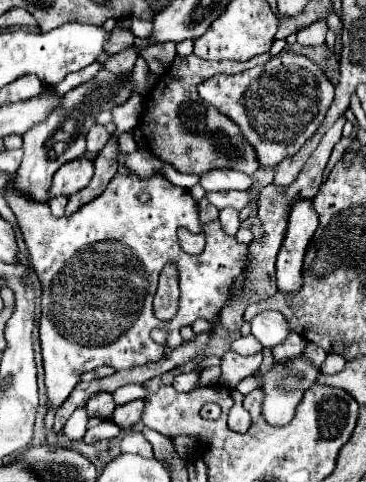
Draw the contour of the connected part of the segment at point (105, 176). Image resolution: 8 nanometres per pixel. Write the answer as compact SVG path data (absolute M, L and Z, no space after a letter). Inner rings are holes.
M109 142L109 144L99 152L99 156L95 158L95 174L93 174L89 186L83 188L83 190L79 190L77 194L73 194L73 196L69 198L67 208L65 208L65 216L71 216L71 214L77 212L83 204L91 202L93 198L97 198L97 196L105 190L105 186L109 184L109 180L111 180L111 178L115 176L115 172L117 172L117 166L119 166L119 164L117 164L117 156L119 156L119 152L117 152L117 142Z

